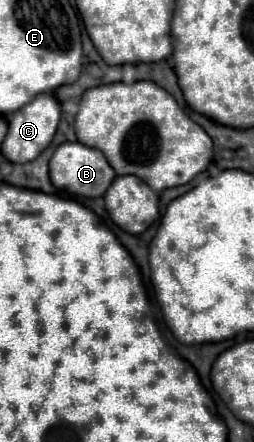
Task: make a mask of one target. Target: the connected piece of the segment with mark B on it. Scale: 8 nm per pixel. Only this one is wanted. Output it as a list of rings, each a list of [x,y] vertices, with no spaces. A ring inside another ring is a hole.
[[[64,142],[56,148],[56,152],[50,158],[50,180],[58,190],[64,190],[74,196],[86,196],[86,198],[98,198],[104,196],[110,182],[116,178],[114,170],[106,162],[104,154],[96,148],[88,148],[80,142]]]

